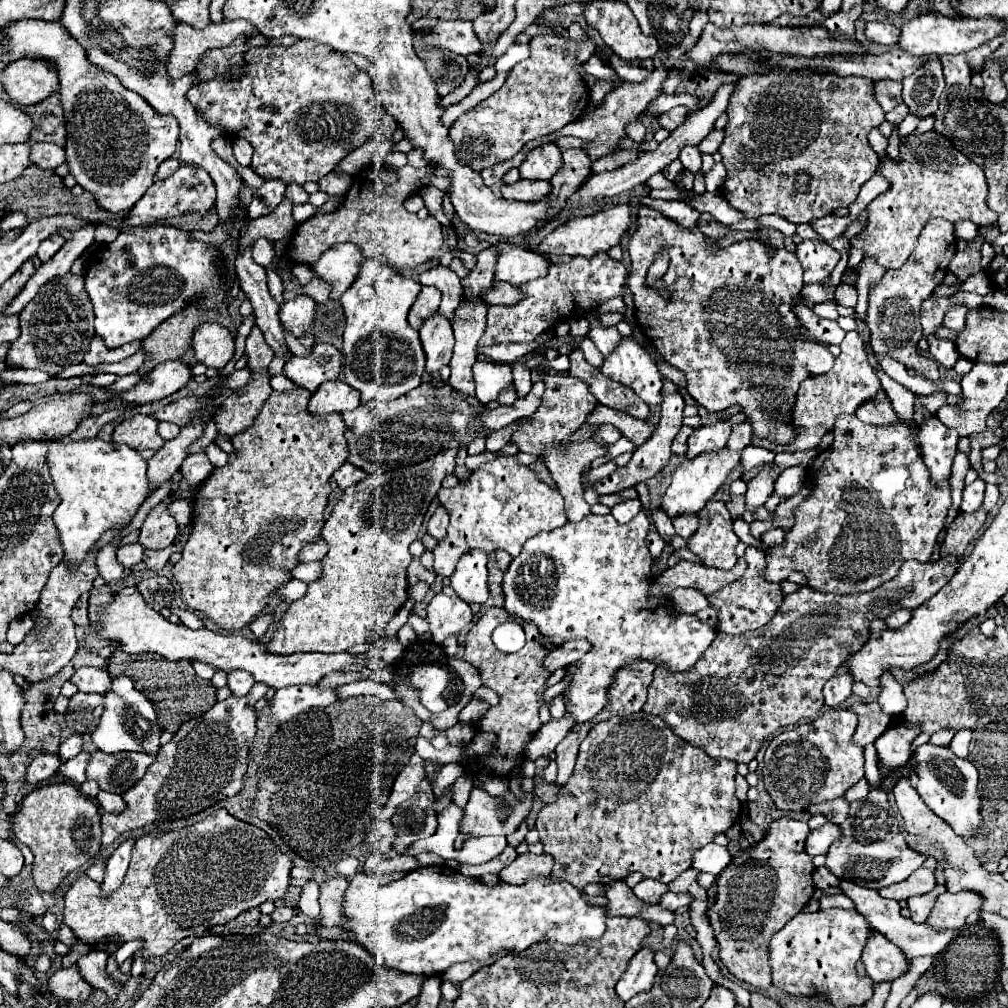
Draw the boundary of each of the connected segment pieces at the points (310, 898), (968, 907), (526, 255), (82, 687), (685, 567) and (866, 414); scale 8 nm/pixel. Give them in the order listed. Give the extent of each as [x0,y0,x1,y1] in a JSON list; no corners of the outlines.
[[298,882,322,926],[926,892,982,930],[496,242,550,286],[70,668,110,694],[652,558,746,596],[856,392,898,426]]

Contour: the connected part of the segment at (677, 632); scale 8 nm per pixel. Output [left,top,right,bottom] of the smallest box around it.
[504,512,716,730]

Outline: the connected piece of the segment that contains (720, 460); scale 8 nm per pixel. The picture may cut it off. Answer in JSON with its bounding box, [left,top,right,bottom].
[658,450,740,516]

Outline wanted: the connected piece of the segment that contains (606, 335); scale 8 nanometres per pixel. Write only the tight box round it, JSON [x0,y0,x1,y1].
[590,316,622,358]

